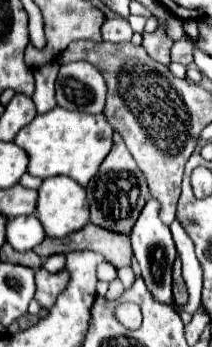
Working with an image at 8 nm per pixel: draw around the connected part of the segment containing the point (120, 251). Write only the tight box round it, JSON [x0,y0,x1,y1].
[34,223,132,269]

